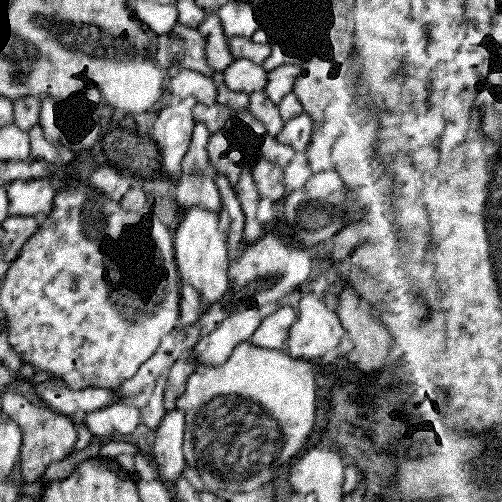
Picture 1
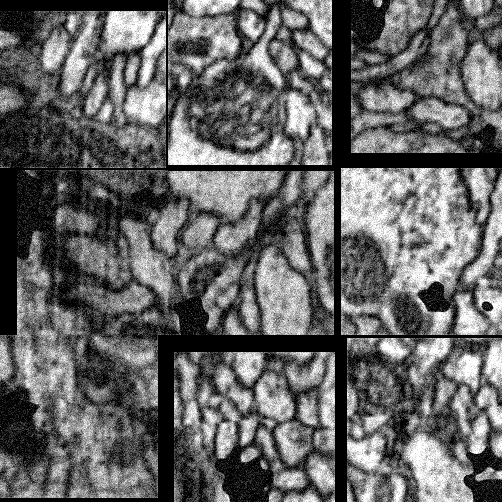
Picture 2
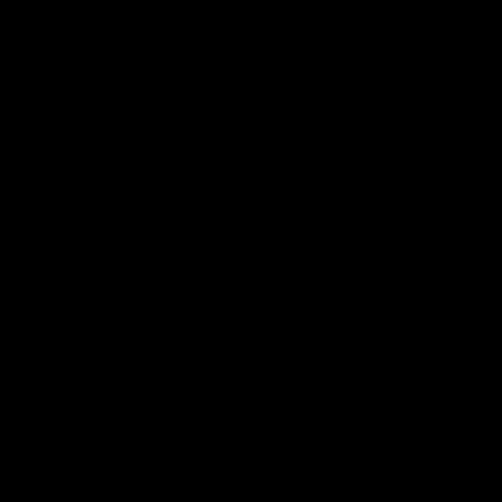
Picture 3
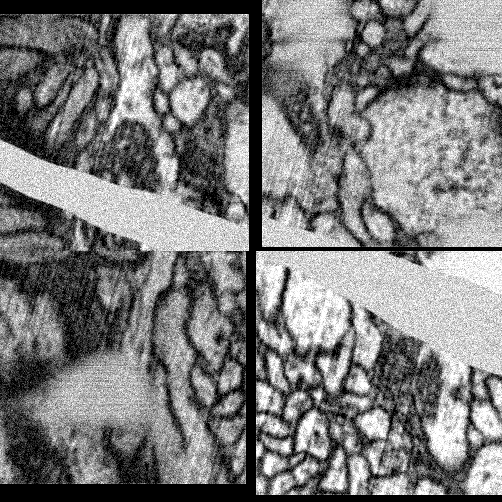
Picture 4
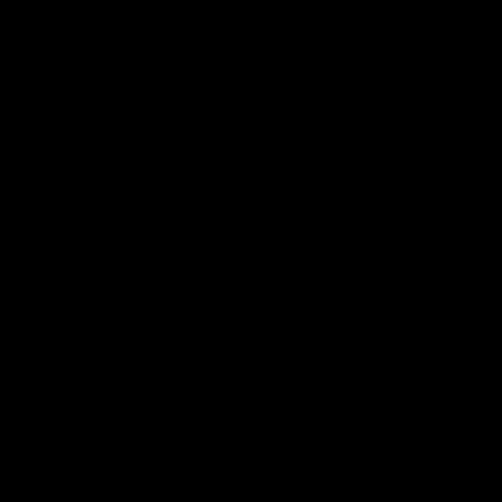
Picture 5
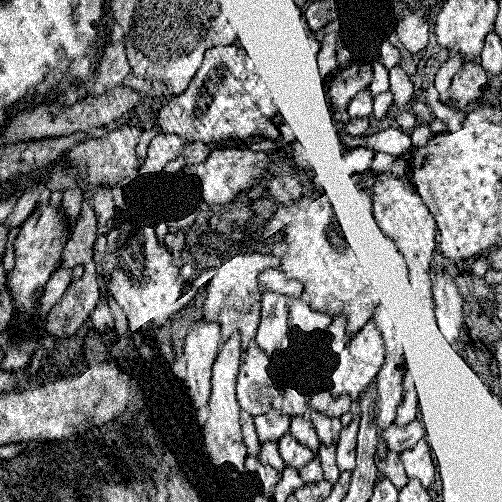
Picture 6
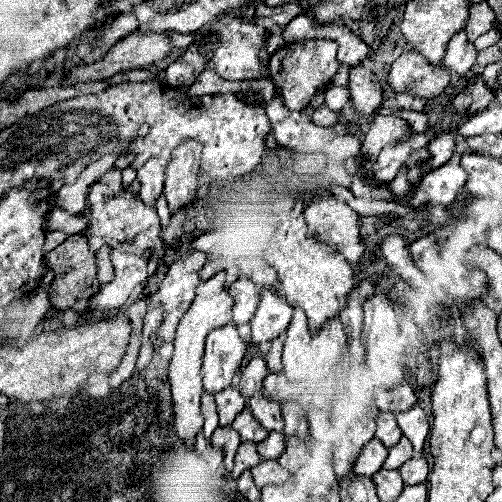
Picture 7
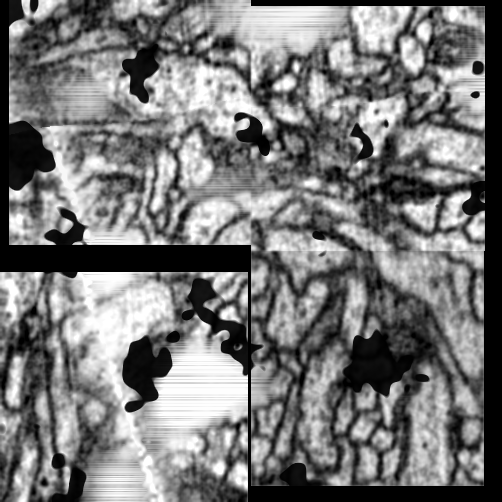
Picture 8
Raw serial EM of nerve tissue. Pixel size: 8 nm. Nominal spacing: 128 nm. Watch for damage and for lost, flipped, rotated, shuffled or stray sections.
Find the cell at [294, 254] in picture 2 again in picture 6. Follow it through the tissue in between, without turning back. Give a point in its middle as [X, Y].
[448, 302]

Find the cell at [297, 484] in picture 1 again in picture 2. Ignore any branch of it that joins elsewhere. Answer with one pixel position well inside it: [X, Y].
[147, 108]

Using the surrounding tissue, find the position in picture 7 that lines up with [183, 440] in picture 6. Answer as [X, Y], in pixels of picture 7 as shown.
[145, 410]

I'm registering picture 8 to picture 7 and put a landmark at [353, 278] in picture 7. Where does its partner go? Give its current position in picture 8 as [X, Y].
[337, 250]

